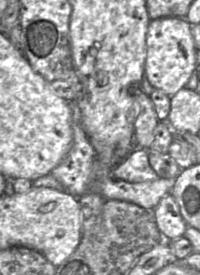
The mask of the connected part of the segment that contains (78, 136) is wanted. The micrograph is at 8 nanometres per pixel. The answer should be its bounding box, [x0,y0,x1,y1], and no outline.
[50,100,176,210]

